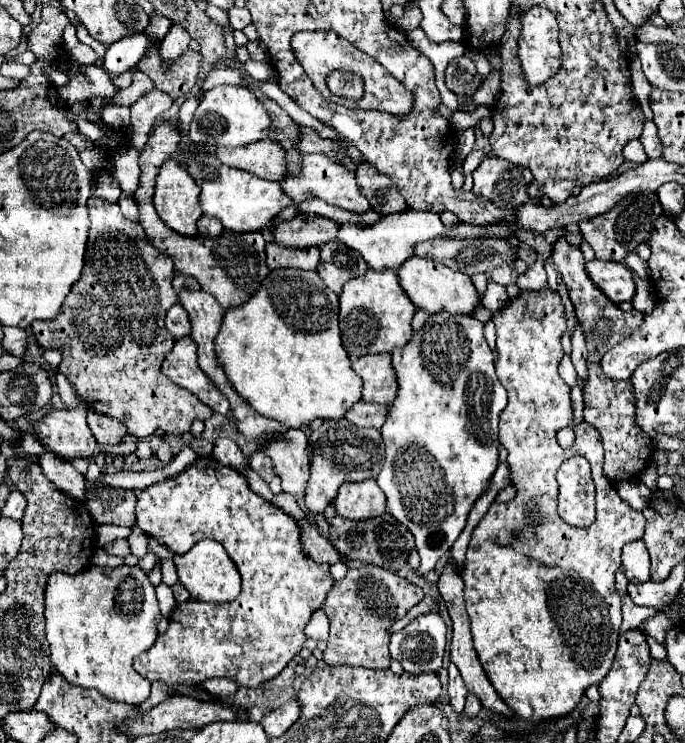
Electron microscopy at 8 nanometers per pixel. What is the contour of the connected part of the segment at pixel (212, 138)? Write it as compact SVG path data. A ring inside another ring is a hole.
M217 85L207 91L197 107L197 113L189 127L189 139L193 143L203 143L209 147L241 147L253 141L265 139L269 135L271 119L255 95L241 85Z

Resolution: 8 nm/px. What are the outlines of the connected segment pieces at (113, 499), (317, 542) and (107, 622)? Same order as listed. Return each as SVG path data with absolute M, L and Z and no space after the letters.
M99 483L87 491L87 509L99 525L111 523L121 527L133 527L135 505L137 495L133 491L109 487L105 483Z
M297 519L297 525L299 525L301 549L309 559L313 559L317 563L327 563L327 565L343 561L343 557L337 553L337 549L333 549L333 545L317 533L317 527L313 523L309 523L309 519Z
M91 565L77 575L53 573L45 591L51 663L73 685L97 689L111 701L141 705L151 683L135 673L133 659L155 643L159 617L155 587L137 565L117 569Z

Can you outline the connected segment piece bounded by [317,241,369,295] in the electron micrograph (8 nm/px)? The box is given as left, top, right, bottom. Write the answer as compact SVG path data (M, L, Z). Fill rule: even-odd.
M333 241L321 247L321 261L317 273L325 281L325 285L337 295L349 279L361 277L367 269L369 265L365 265L365 261L361 261L361 257L353 253L353 249L341 249L341 245Z

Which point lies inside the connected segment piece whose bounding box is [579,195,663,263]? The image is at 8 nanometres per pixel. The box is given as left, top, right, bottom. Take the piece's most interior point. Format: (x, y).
(612, 235)

